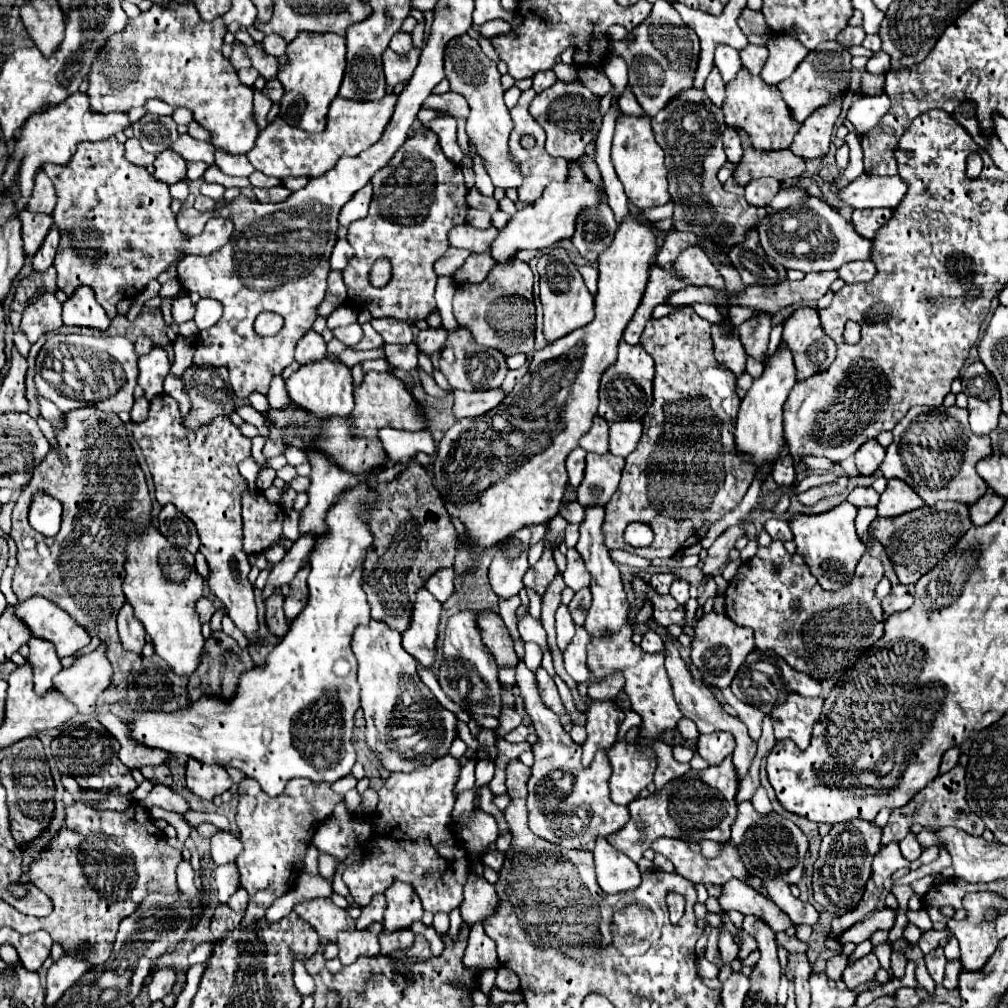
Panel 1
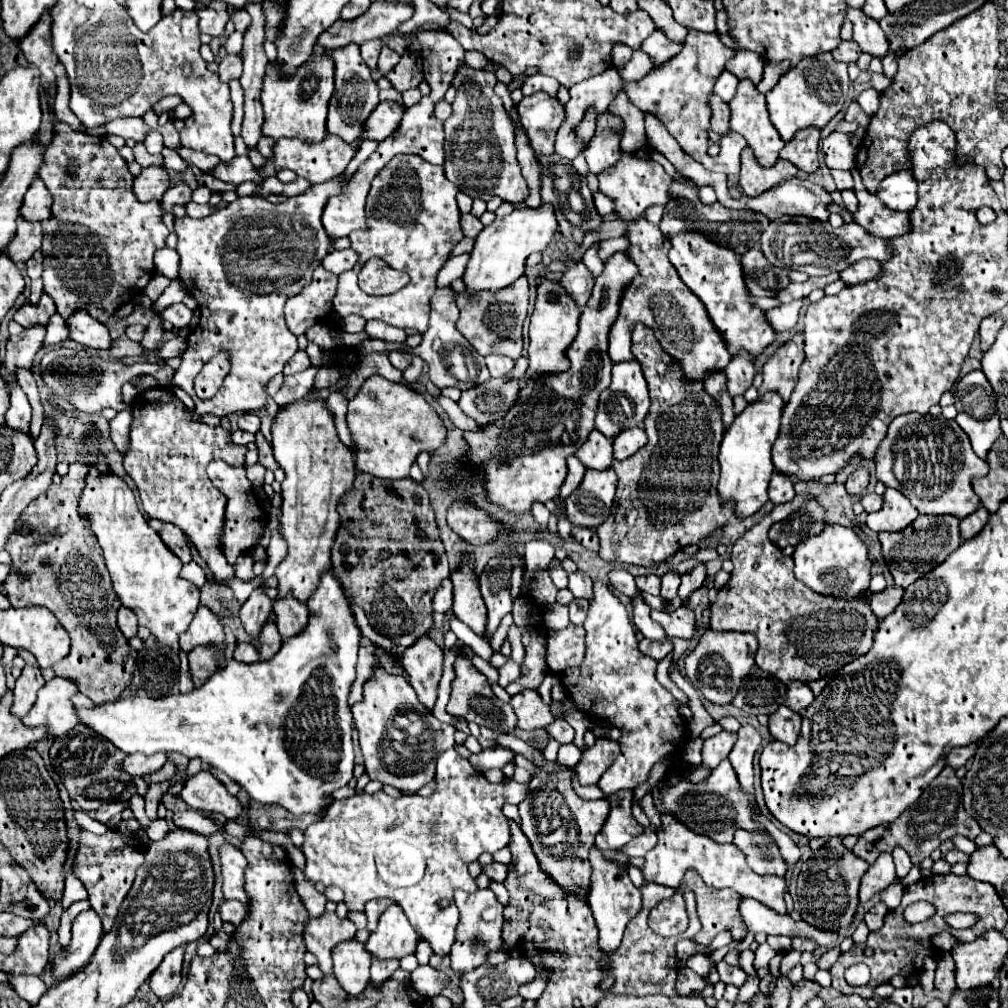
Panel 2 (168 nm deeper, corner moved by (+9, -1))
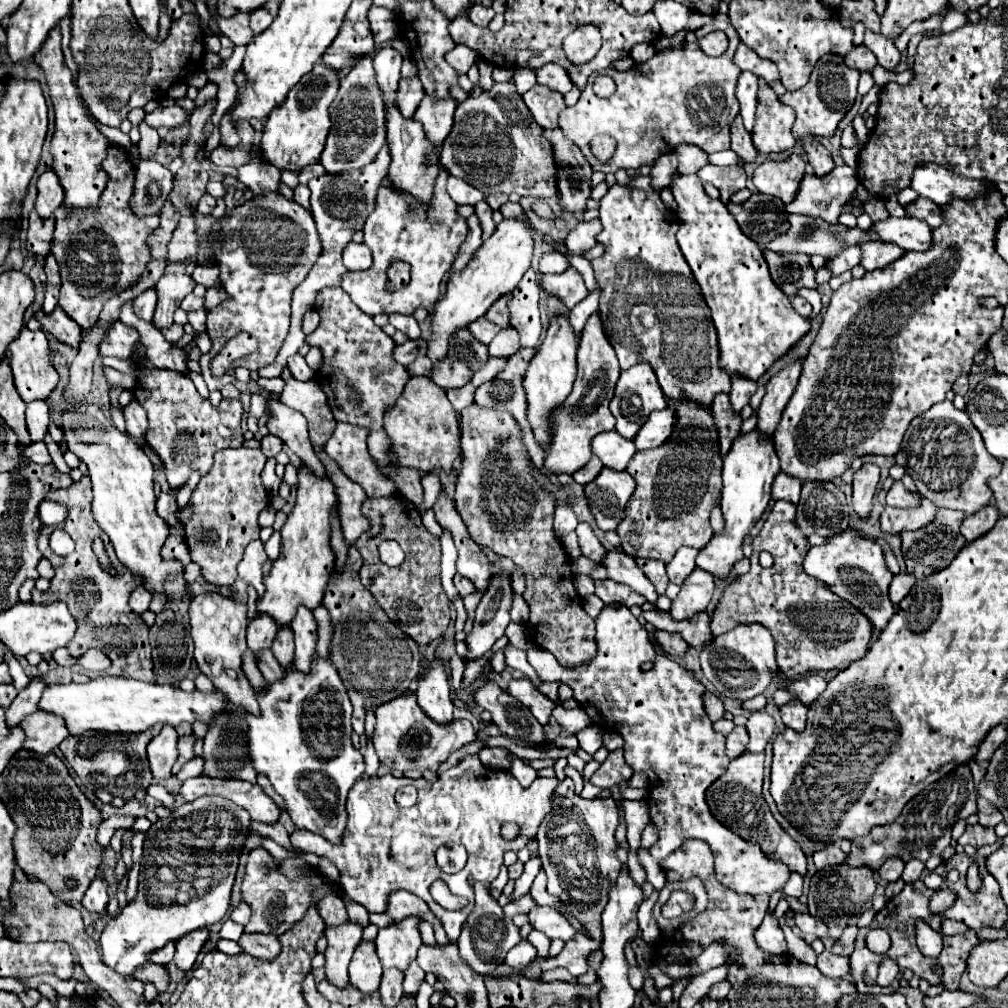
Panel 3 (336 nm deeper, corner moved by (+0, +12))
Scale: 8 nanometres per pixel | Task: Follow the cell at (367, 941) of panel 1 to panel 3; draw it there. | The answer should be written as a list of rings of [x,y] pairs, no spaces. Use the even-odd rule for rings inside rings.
[[[360,942],[350,962],[350,984],[364,994],[374,994],[380,986],[382,966],[374,952],[374,942]]]

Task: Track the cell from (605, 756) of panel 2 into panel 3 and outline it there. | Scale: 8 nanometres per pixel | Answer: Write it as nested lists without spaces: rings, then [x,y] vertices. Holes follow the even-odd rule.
[[[614,750],[608,754],[608,758],[602,762],[602,766],[590,776],[590,784],[598,786],[602,790],[608,790],[622,782],[628,782],[632,774],[634,774],[632,768],[624,762],[622,750]]]

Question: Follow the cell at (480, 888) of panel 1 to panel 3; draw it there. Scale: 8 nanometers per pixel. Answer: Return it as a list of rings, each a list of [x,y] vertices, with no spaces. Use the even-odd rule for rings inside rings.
[[[476,882],[474,884],[474,892],[476,892],[476,906],[474,906],[472,914],[468,916],[464,928],[462,928],[462,934],[460,934],[460,940],[458,940],[458,948],[460,948],[462,960],[474,972],[478,972],[484,978],[488,978],[488,976],[494,976],[494,968],[496,968],[494,962],[500,962],[496,958],[496,954],[508,952],[512,946],[516,946],[522,940],[522,936],[520,936],[520,928],[514,926],[514,922],[504,916],[502,906],[490,896],[490,884]]]

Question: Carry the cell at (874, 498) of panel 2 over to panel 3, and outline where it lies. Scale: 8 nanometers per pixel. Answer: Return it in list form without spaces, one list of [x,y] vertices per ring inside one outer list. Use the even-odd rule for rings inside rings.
[[[898,480],[892,484],[890,492],[886,494],[886,504],[894,508],[916,508],[920,506],[920,496],[912,494],[904,488],[904,484]]]

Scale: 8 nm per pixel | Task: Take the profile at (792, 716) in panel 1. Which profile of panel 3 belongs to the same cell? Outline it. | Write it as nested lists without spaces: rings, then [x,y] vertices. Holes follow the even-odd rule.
[[[792,700],[784,706],[780,706],[780,714],[782,714],[782,722],[796,730],[796,732],[802,732],[804,730],[804,724],[806,724],[806,712],[808,708],[800,702],[800,700]]]

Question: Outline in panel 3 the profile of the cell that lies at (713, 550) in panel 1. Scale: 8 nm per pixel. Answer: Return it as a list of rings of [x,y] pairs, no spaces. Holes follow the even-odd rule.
[[[696,568],[696,572],[692,572],[686,578],[686,584],[682,584],[680,594],[672,602],[672,608],[670,608],[672,618],[688,620],[698,612],[706,612],[712,600],[712,594],[714,594],[714,580],[710,580],[706,572]]]

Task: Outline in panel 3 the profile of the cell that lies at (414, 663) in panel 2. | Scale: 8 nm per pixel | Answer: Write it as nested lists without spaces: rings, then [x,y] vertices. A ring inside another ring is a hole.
[[[434,660],[430,664],[430,668],[422,674],[422,678],[418,682],[416,700],[418,700],[418,706],[422,708],[422,712],[430,720],[434,720],[438,724],[450,724],[454,720],[450,682],[448,682],[448,674],[444,670],[442,660]]]

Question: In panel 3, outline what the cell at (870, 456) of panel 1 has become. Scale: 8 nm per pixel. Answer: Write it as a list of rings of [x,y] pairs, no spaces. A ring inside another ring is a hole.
[[[864,464],[854,474],[852,506],[854,506],[854,512],[860,516],[860,520],[866,520],[872,512],[872,500],[876,494],[878,480],[880,480],[880,468],[876,464]]]

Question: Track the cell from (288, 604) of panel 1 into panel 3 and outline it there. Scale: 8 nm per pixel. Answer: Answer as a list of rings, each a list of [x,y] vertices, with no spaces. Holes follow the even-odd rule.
[[[298,608],[298,616],[290,624],[294,638],[296,638],[296,658],[294,668],[298,672],[310,672],[310,664],[314,660],[316,642],[318,642],[318,624],[312,612],[306,612],[306,608]]]

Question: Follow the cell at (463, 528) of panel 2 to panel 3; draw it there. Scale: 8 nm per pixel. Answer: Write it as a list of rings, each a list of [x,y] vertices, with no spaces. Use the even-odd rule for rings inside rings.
[[[470,404],[460,412],[460,428],[462,428],[464,460],[462,460],[462,470],[458,474],[454,502],[470,536],[482,548],[490,548],[492,552],[500,556],[512,558],[512,562],[522,570],[526,580],[526,590],[522,596],[530,606],[530,618],[526,622],[526,628],[532,642],[552,652],[564,668],[574,668],[578,664],[590,662],[596,656],[594,620],[582,608],[582,600],[572,584],[574,574],[570,570],[570,560],[562,548],[562,542],[554,534],[556,496],[544,490],[534,480],[530,470],[530,454],[522,442],[520,424],[510,412]]]

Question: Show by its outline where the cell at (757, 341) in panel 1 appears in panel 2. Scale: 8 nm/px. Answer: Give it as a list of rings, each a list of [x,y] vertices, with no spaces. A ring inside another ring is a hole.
[[[739,351],[737,355],[731,357],[731,363],[725,367],[727,373],[727,387],[729,393],[741,395],[747,391],[747,387],[753,383],[755,377],[755,359],[747,351]]]

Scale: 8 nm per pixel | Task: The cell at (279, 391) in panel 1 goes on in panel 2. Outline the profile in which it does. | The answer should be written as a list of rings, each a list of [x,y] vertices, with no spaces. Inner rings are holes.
[[[257,431],[257,441],[255,441],[255,443],[257,443],[257,451],[259,451],[259,463],[265,465],[267,469],[275,471],[275,469],[279,467],[279,463],[277,463],[275,455],[273,455],[271,443],[265,439],[265,435],[263,435],[261,431]]]

